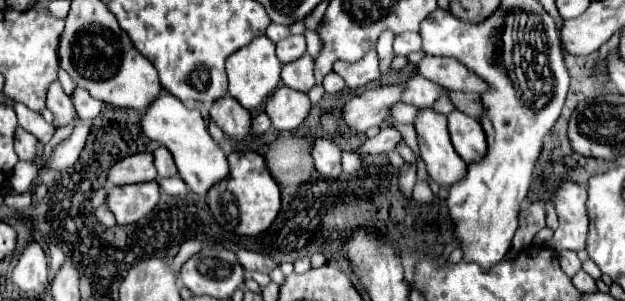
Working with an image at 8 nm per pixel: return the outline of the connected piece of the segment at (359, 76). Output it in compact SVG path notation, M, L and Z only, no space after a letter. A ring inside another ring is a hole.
M369 49L359 61L355 63L347 63L347 61L337 61L333 65L333 71L339 73L349 89L357 89L367 85L369 81L375 81L381 77L379 71L379 57L375 49Z

